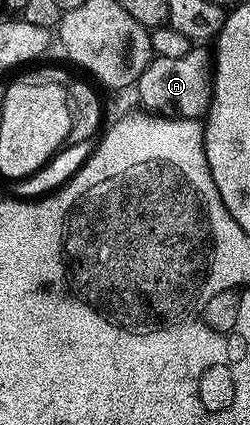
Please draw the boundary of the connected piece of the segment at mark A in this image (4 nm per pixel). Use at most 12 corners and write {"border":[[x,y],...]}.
{"border":[[151,57],[136,83],[155,116],[201,119],[212,58]]}

